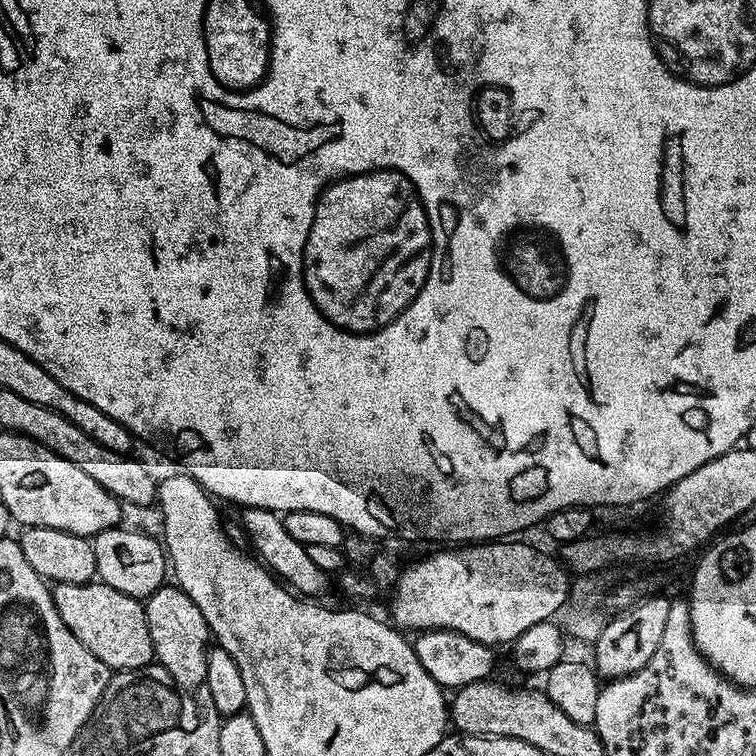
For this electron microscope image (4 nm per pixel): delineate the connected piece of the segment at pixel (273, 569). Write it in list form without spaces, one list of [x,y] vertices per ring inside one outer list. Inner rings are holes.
[[[244,508],[240,524],[248,531],[251,551],[262,561],[269,572],[275,574],[293,593],[304,598],[324,598],[328,592],[329,573],[324,572],[307,554],[302,542],[296,541],[286,531],[283,519],[265,508]]]

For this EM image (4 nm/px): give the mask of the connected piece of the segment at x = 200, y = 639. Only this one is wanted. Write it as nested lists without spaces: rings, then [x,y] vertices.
[[[179,586],[160,588],[143,601],[143,606],[146,626],[150,626],[150,642],[155,663],[160,665],[167,679],[177,689],[199,689],[206,678],[206,662],[210,651],[210,633],[206,618],[202,618],[202,610],[194,606],[194,602]]]

